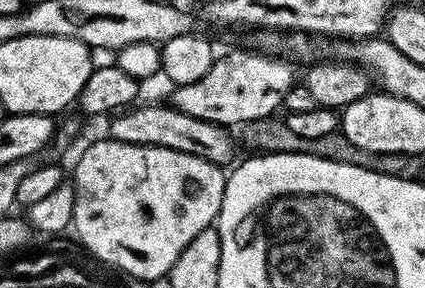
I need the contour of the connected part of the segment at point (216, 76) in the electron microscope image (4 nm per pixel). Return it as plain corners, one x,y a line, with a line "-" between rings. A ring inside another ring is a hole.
248,47
225,53
214,60
211,71
195,83
176,86
171,104
180,113
216,125
236,127
264,117
274,116
282,108
287,91
295,83
293,69
280,56
258,53

